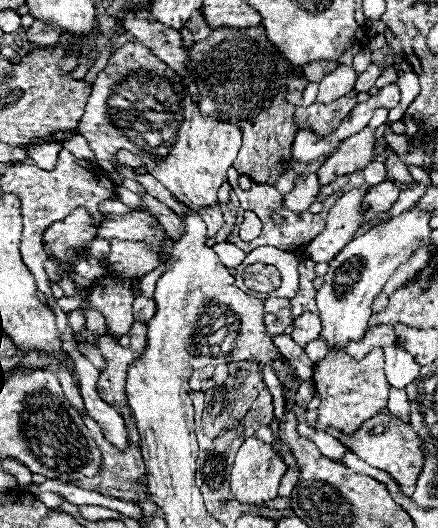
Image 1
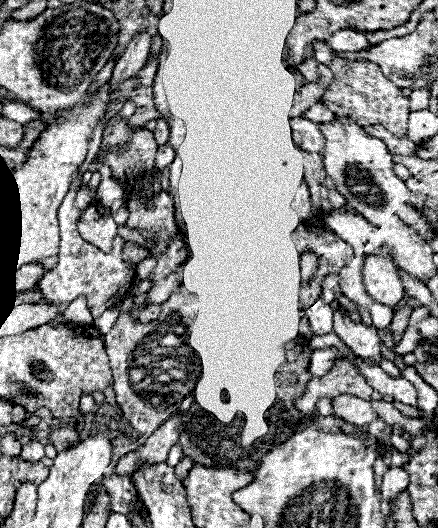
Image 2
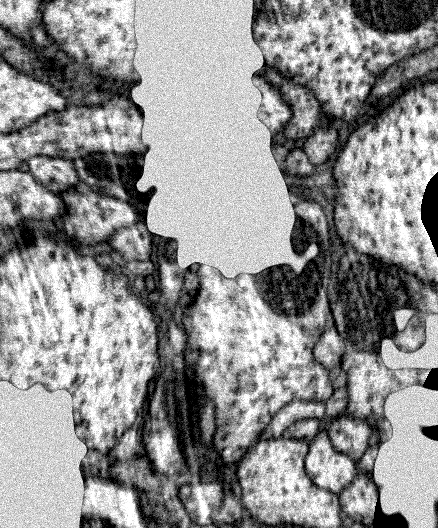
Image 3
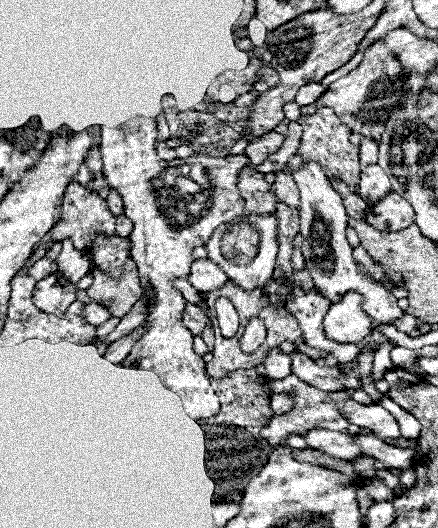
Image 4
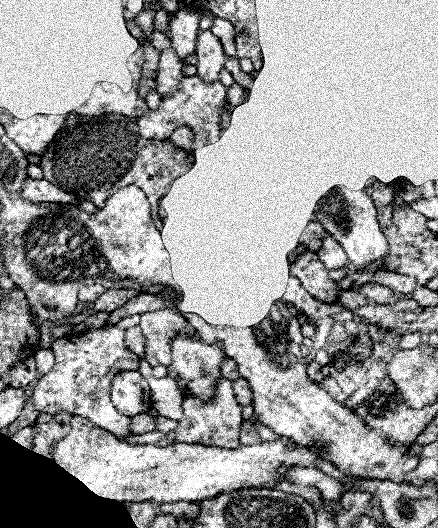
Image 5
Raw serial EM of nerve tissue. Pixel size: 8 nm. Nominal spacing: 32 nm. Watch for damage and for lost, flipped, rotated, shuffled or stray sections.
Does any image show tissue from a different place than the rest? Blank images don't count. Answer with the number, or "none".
3

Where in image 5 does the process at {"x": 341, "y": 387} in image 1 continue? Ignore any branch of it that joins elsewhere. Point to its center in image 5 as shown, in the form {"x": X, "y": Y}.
{"x": 413, "y": 250}

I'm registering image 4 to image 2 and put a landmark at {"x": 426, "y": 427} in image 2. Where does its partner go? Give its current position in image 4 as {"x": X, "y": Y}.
{"x": 413, "y": 459}

